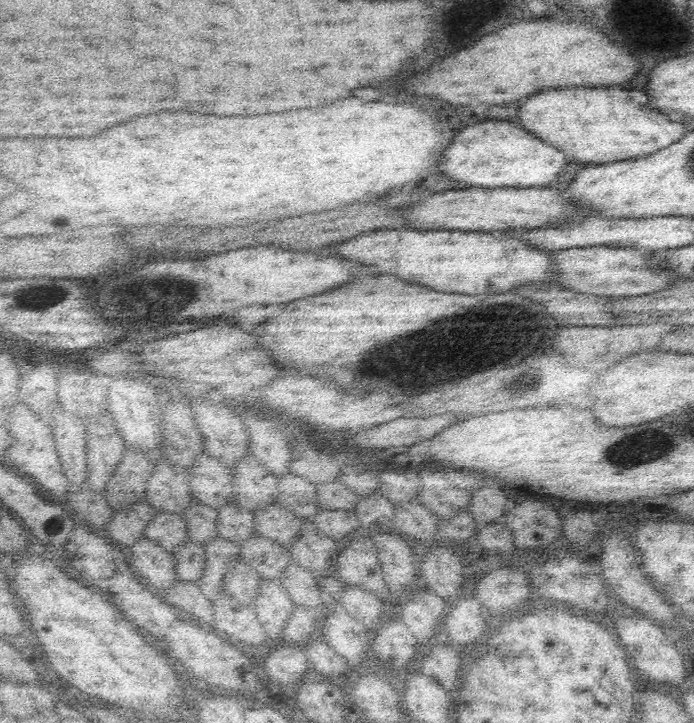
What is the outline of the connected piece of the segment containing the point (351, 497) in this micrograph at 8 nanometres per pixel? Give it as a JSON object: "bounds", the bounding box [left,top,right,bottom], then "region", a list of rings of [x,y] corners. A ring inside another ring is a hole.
{"bounds":[315,477,360,513],"region":[[[340,477],[316,487],[315,497],[320,508],[328,510],[346,510],[354,513],[356,503],[360,498],[340,480]]]}

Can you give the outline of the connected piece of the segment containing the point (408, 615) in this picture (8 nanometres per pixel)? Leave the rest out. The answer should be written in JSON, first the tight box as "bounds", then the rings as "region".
{"bounds":[402,590,446,642],"region":[[[430,590],[412,594],[410,600],[403,600],[406,606],[402,608],[402,620],[414,634],[418,642],[428,642],[434,636],[434,628],[442,618],[446,608],[445,600]]]}

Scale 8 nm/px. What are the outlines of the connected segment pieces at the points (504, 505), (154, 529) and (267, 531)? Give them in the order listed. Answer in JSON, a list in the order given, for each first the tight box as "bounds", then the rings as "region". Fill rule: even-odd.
[{"bounds":[468,488,510,529],"region":[[[473,488],[468,511],[475,520],[477,529],[502,521],[510,503],[506,496],[508,494],[504,494],[500,488]]]},{"bounds":[145,511,188,554],"region":[[[158,511],[145,528],[145,537],[156,541],[170,554],[178,551],[188,541],[182,514]]]},{"bounds":[253,503,303,549],"region":[[[270,503],[253,513],[257,533],[288,549],[299,535],[303,521],[282,504]]]}]

